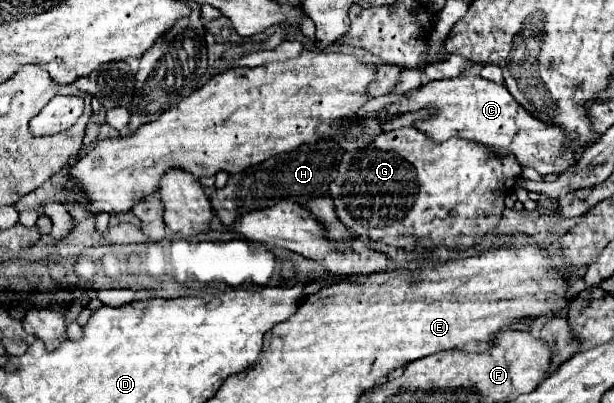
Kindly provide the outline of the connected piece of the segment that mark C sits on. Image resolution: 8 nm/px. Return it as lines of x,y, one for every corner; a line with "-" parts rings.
460,75
456,79
440,79
422,85
408,93
406,99
386,107
390,115
418,111
422,107
436,107
438,113
428,119
418,119
414,125
424,129
434,141
446,141
450,137
470,139
488,145
496,155
514,153
522,167
534,167
538,173
564,173
578,167
584,147
578,139
568,141
570,135
562,125
550,125
530,115
504,85
492,83
480,75

